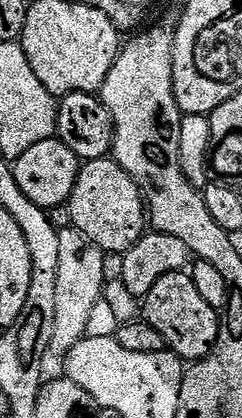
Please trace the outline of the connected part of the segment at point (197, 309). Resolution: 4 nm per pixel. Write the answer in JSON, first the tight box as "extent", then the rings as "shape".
{"extent":[142,272,221,363],"shape":[[[174,272],[162,275],[146,296],[142,298],[144,313],[142,319],[158,335],[162,335],[165,346],[184,363],[195,363],[208,357],[220,334],[221,314],[206,299],[198,287],[194,287],[191,276],[187,272]]]}

